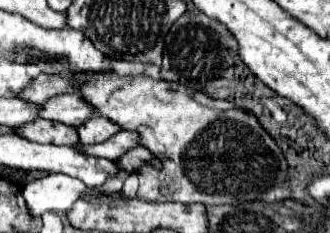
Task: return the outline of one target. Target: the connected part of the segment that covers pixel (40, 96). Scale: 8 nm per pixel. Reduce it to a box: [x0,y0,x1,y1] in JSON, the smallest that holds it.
[17,74,75,104]

